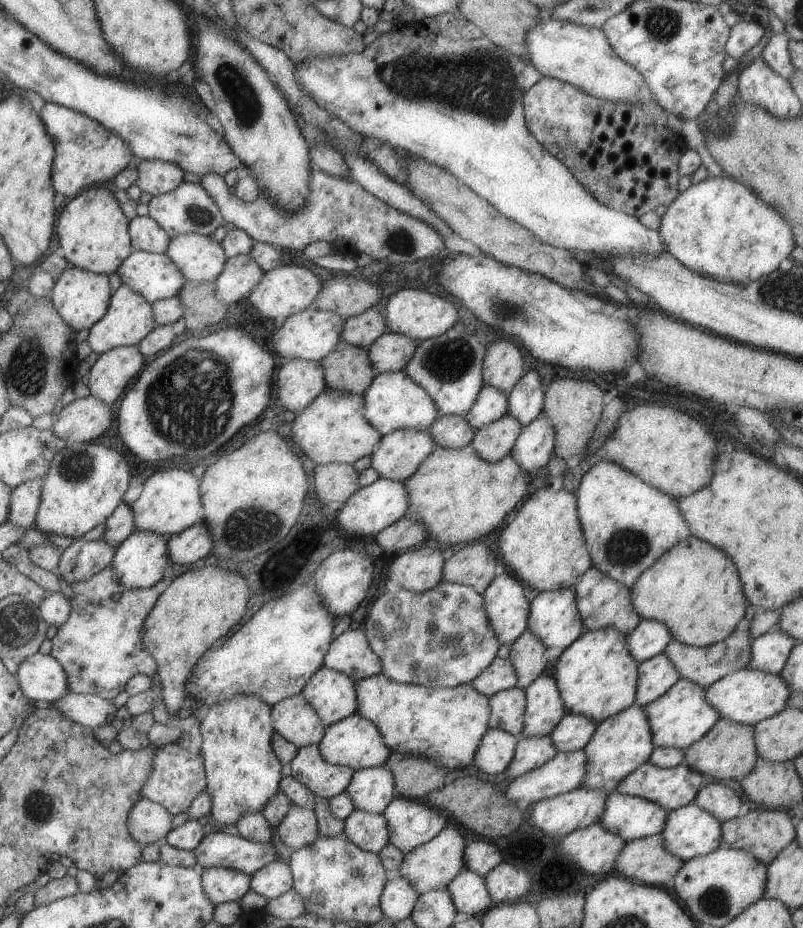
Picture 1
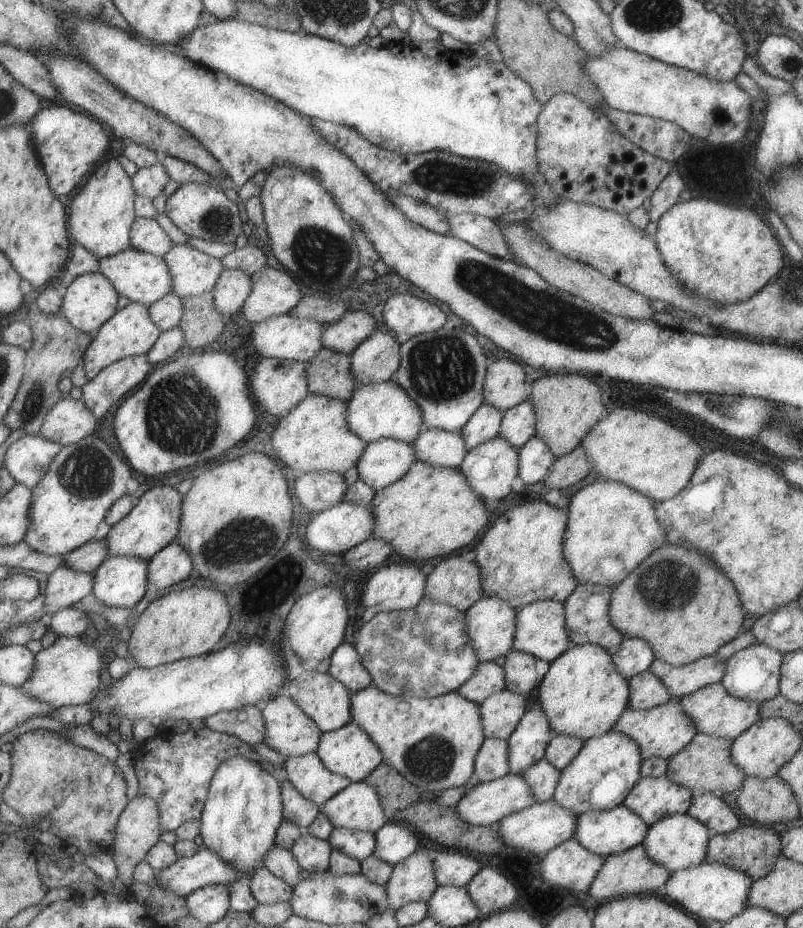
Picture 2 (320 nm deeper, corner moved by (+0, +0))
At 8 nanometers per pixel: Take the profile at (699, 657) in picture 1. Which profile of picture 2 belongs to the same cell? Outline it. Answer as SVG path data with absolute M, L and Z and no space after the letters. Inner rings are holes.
M714 654L680 667L672 667L665 661L653 659L648 671L665 685L671 697L680 699L698 688L720 682L724 673L724 662L719 662Z

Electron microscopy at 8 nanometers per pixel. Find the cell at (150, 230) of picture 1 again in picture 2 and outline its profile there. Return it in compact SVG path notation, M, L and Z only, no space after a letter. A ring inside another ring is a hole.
M135 217L130 226L131 248L162 257L173 243L155 219Z

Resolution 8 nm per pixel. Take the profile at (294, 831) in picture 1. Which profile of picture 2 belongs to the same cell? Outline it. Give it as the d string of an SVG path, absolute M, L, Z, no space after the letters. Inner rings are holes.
M304 832L294 840L290 851L303 870L309 873L322 873L328 870L328 860L332 848L326 840L319 840Z

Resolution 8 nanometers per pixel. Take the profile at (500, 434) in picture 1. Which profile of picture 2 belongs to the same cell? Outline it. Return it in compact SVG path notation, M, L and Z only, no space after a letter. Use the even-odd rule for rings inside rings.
M497 436L469 449L458 469L477 496L483 500L503 500L509 494L511 480L518 476L518 451L503 437Z

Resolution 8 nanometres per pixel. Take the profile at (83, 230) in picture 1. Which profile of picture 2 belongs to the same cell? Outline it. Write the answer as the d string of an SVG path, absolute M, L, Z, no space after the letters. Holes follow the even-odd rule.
M112 157L109 158L109 160L105 160L103 164L101 163L99 164L99 166L97 166L97 168L93 169L93 172L91 172L91 176L87 178L87 182L85 182L85 184L83 184L83 186L79 188L79 192L77 192L73 200L69 202L69 218L67 218L67 228L69 228L68 236L71 236L71 238L75 240L75 243L80 244L87 250L90 250L97 258L108 257L109 255L115 254L116 252L123 250L130 244L130 234L128 232L130 231L130 226L133 222L133 219L136 217L136 215L134 214L134 198L136 197L136 195L137 194L131 184L131 179L129 178L129 176L127 176L125 170L123 170L121 164L119 164L117 159Z

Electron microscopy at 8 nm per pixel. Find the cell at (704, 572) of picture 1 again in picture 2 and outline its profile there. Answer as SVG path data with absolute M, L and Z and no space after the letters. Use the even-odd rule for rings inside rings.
M669 542L661 545L659 548L656 548L649 556L646 556L627 576L624 576L624 579L621 580L617 586L611 588L611 594L609 599L609 620L613 625L613 628L616 628L625 639L638 638L642 641L647 642L651 647L653 656L655 659L665 661L669 666L680 667L698 658L713 655L714 652L720 647L723 646L726 642L733 640L736 635L740 632L741 621L743 620L744 610L740 605L740 600L738 599L737 591L733 586L733 583L715 566L711 566L701 553L698 553L696 550L681 548L681 546L672 545ZM689 574L693 576L695 574L695 584L689 584ZM689 586L695 586L693 590Z

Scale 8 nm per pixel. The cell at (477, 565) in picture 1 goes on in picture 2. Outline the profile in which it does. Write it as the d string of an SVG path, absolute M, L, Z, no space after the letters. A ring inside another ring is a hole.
M459 556L445 557L425 577L423 597L464 612L482 597L479 569Z

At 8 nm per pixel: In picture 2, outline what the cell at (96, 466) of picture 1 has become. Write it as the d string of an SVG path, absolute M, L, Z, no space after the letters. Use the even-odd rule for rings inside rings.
M95 436L62 445L47 472L30 488L30 521L23 541L35 552L62 556L91 541L109 507L126 494L129 476L130 466Z

